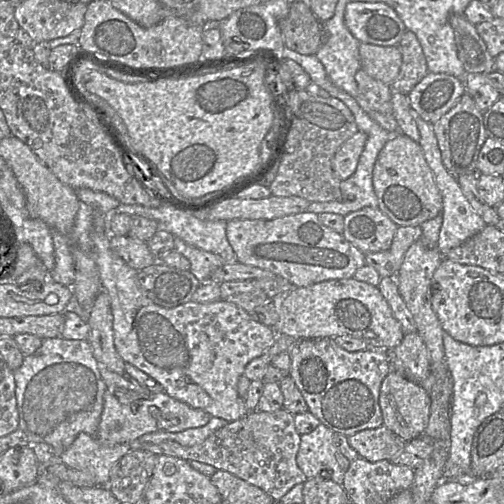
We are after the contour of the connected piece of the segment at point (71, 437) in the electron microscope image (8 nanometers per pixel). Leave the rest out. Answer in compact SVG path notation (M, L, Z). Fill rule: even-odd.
M62 337L42 339L38 350L32 355L24 357L22 365L13 372L13 375L16 386L19 428L28 437L30 446L46 443L59 452L63 452L71 446L80 433L96 435L107 388L88 340L64 339Z

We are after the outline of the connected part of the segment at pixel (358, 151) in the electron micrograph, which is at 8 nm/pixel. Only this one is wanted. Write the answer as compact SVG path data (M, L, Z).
M357 131L337 150L332 159L333 173L337 179L344 181L355 172L366 141L367 135Z

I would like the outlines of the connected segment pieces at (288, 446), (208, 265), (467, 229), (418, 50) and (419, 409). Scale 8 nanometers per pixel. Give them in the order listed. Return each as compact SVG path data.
M284 408L274 412L252 410L242 418L228 422L203 442L191 447L174 441L151 444L138 439L129 443L129 446L130 449L146 450L157 456L168 455L212 465L257 486L274 501L280 501L293 486L304 483L307 479L297 465L300 434L295 428L294 415Z
M176 236L174 249L188 259L191 273L201 284L211 282L209 279L213 271L224 264L220 255L191 246Z
M412 108L410 113L414 118L420 132L419 144L423 150L425 160L431 169L436 186L442 196L442 225L439 232L437 249L442 255L448 253L451 249L461 245L466 240L480 232L487 225L481 216L479 216L471 207L469 201L464 196L457 179L451 175L445 168L438 141L433 130L433 123L428 123Z
M409 30L403 34L398 47L402 53L402 65L390 86L394 92L408 95L429 73L427 61L417 36Z
M392 369L382 381L379 405L383 425L405 442L422 436L429 420L431 399L420 384L410 381L406 376Z

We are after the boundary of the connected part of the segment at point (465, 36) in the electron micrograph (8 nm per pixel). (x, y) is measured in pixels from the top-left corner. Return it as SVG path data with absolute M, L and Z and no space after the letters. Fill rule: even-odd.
M464 14L450 15L448 22L453 28L458 58L466 74L486 75L495 71L495 58L489 54L475 25L470 23Z

